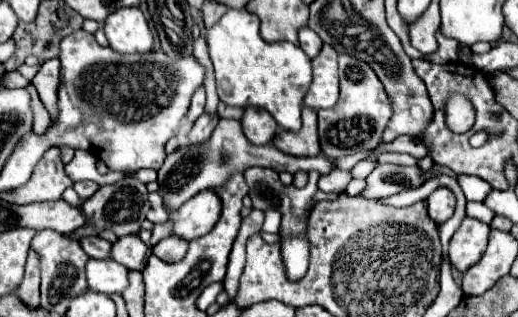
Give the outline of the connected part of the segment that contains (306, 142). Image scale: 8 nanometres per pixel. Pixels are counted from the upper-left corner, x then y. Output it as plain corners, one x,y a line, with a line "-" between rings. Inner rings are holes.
305,107
303,109
303,127
299,131
285,131
279,129
273,137
273,145
295,157
313,157
321,155
319,149
319,137
317,137
317,111

